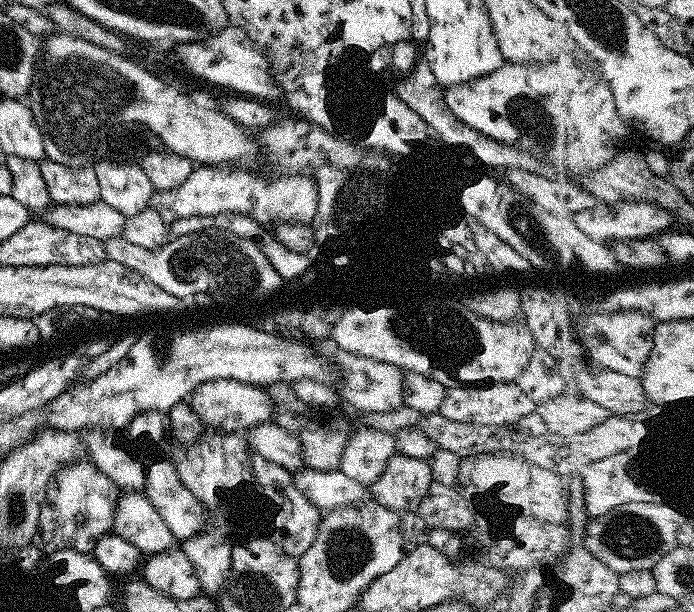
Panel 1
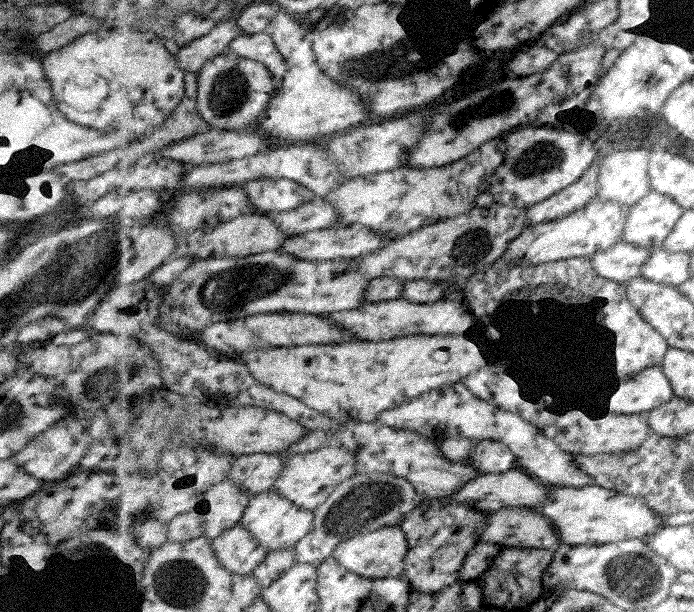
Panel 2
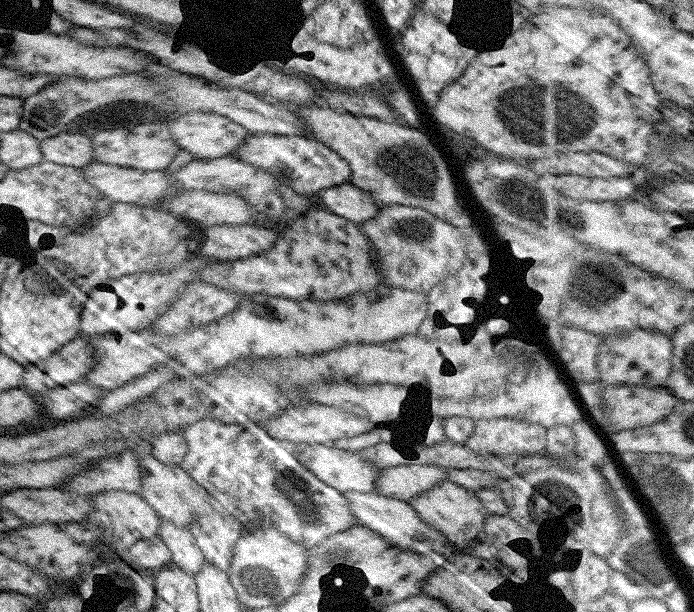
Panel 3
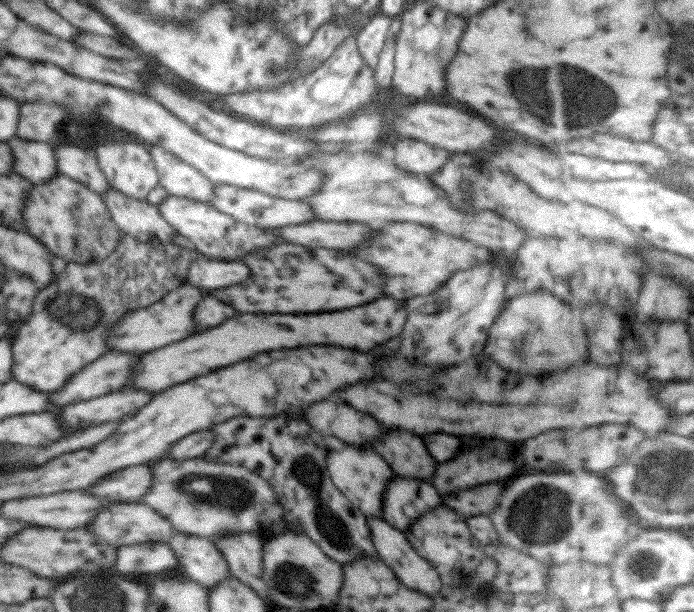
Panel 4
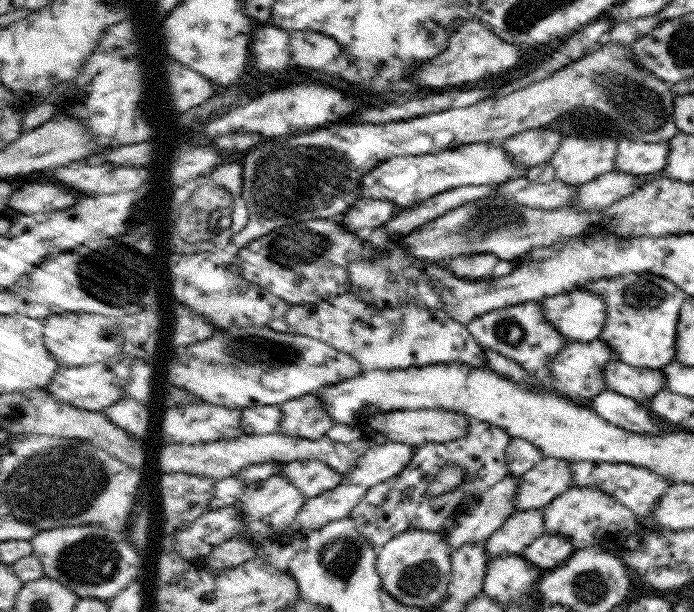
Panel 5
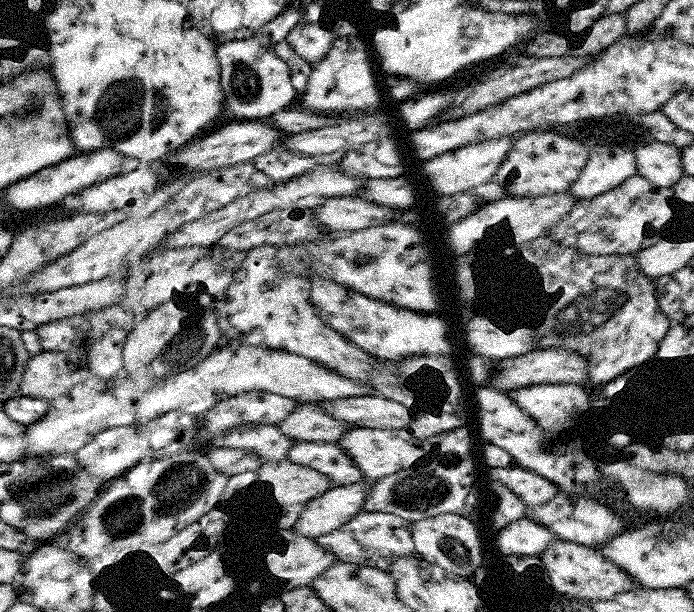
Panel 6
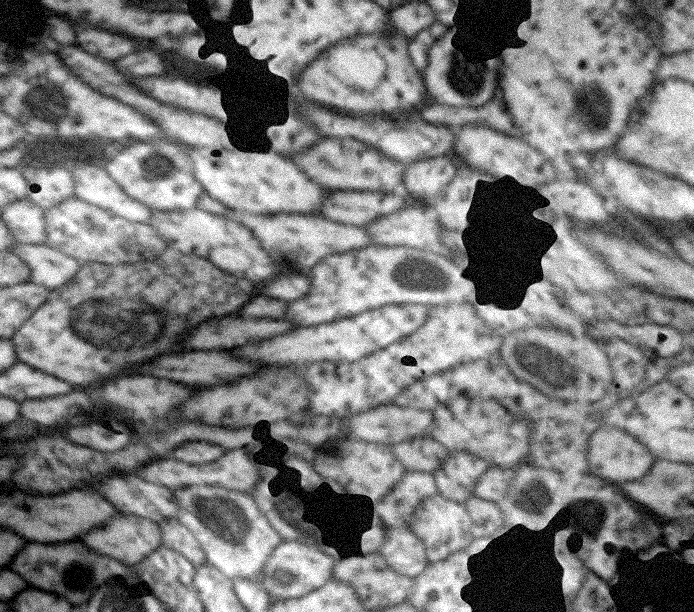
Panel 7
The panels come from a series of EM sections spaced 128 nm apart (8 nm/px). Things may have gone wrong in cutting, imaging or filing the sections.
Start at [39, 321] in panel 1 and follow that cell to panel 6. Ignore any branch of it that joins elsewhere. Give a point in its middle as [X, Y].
[593, 301]

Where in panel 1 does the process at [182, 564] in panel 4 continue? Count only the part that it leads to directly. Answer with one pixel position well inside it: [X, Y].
[134, 519]

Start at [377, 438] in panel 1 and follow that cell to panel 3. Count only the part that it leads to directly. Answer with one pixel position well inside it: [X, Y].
[405, 482]

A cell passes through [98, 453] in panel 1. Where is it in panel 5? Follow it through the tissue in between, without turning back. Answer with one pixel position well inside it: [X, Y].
[539, 487]

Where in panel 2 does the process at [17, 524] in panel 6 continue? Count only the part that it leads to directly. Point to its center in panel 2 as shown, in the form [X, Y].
[2, 481]

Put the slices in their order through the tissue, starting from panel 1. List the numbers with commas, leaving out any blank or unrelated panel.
1, 5, 3, 4, 6, 7, 2

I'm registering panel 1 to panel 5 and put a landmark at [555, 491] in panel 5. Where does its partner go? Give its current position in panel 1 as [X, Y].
[120, 481]

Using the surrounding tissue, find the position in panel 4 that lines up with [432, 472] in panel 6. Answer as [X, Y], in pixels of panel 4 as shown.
[325, 492]

